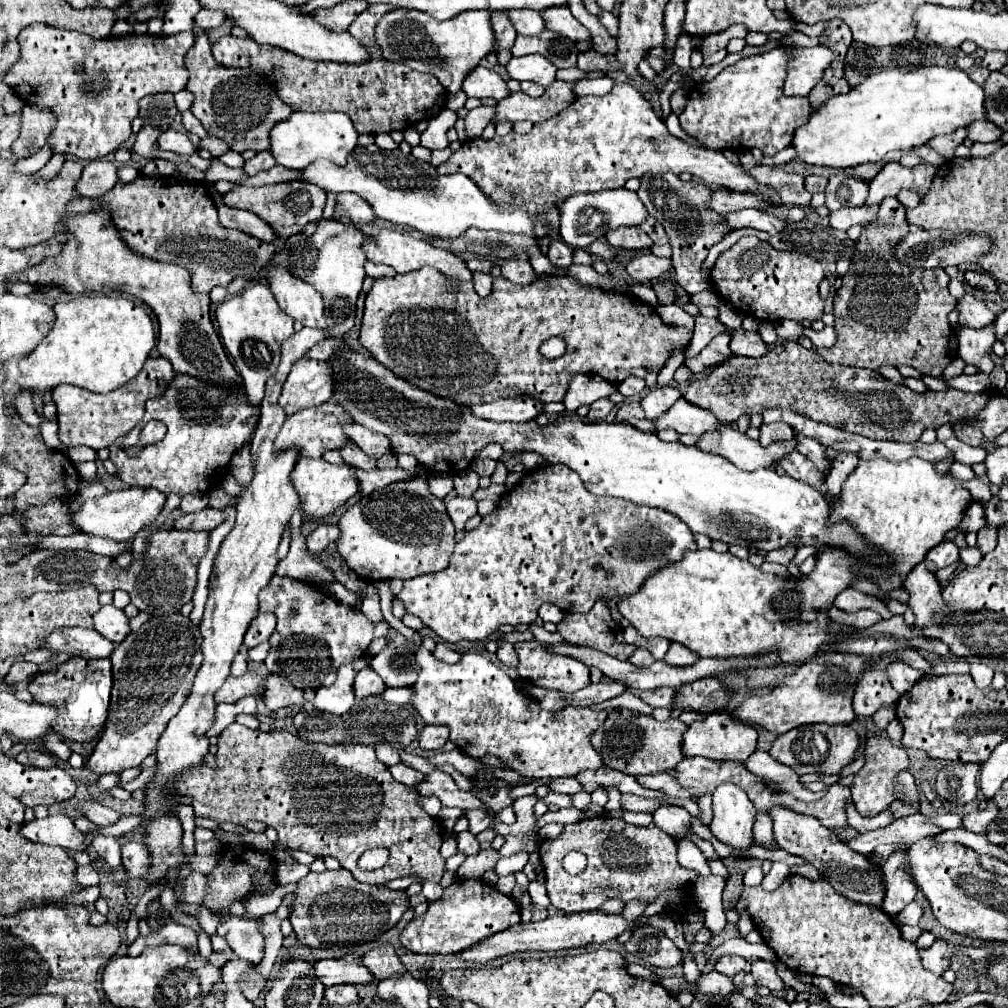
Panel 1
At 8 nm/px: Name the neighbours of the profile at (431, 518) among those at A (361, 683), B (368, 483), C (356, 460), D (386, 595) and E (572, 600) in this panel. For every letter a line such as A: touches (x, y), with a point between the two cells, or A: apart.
A: apart
B: touches (389, 484)
C: apart
D: touches (381, 580)
E: touches (436, 571)

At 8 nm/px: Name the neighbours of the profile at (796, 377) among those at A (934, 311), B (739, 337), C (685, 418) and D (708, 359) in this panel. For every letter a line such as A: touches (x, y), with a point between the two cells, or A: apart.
A: touches (845, 364)
B: touches (751, 356)
C: touches (703, 409)
D: touches (722, 361)

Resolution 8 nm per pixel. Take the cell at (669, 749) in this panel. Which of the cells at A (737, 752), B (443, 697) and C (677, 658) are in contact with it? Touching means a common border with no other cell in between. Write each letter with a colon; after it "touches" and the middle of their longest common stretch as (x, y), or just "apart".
A: touches (680, 741)
B: touches (590, 741)
C: apart

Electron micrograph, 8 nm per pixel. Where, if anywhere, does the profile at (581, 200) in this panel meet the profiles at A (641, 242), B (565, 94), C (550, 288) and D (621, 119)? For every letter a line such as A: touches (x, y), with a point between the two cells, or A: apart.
A: touches (620, 226)
B: apart
C: apart
D: touches (589, 191)

